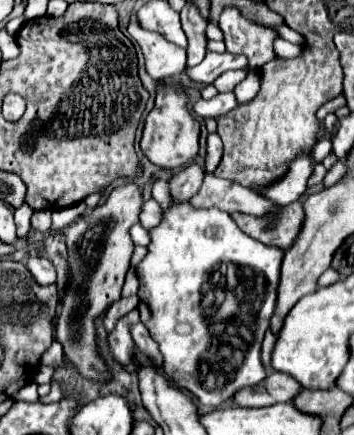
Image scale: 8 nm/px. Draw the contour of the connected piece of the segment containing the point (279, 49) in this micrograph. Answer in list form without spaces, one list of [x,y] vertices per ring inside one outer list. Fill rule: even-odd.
[[[278,38],[278,40],[274,40],[274,52],[280,58],[296,58],[302,52],[302,48],[298,44],[290,44],[290,42]]]

